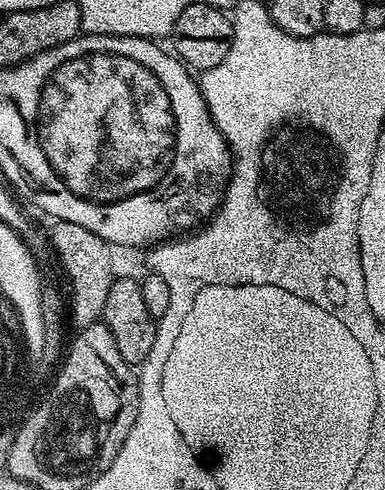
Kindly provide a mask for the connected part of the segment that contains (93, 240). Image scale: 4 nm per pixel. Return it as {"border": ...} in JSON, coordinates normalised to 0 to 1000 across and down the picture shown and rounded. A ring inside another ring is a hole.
{"border":[[[145,449],[130,469],[130,506],[156,529],[166,555],[177,561],[177,580],[187,586],[187,653],[197,665],[247,661],[270,643],[275,600],[286,600],[286,584],[296,569],[291,557],[294,508],[255,478],[223,469],[223,461],[203,461],[192,453]]]}

